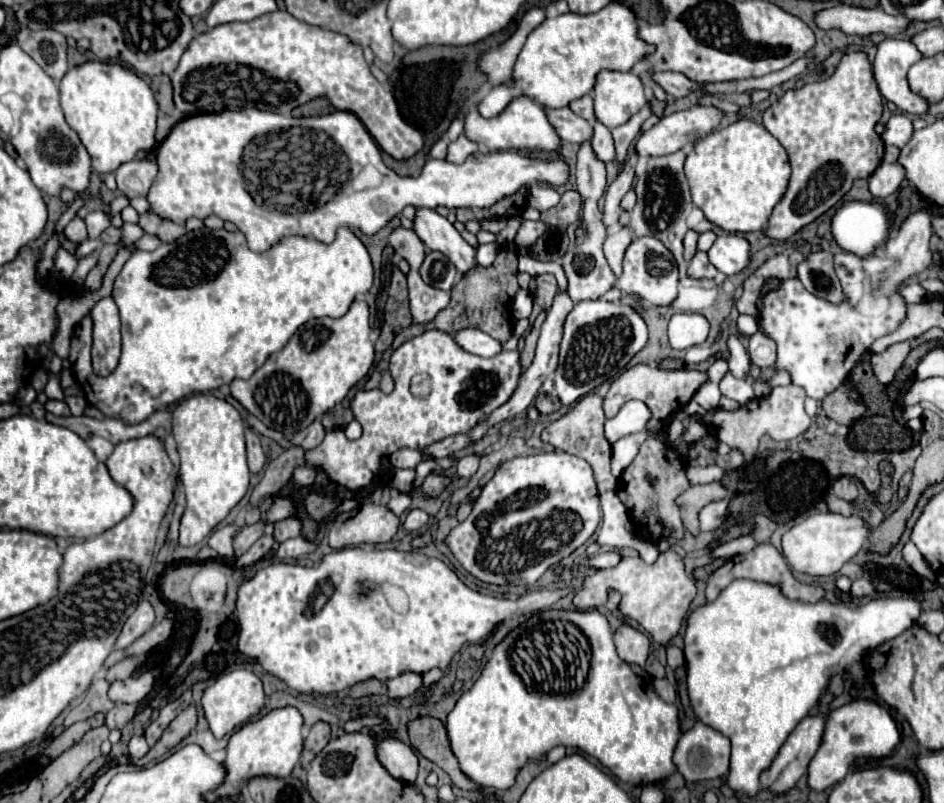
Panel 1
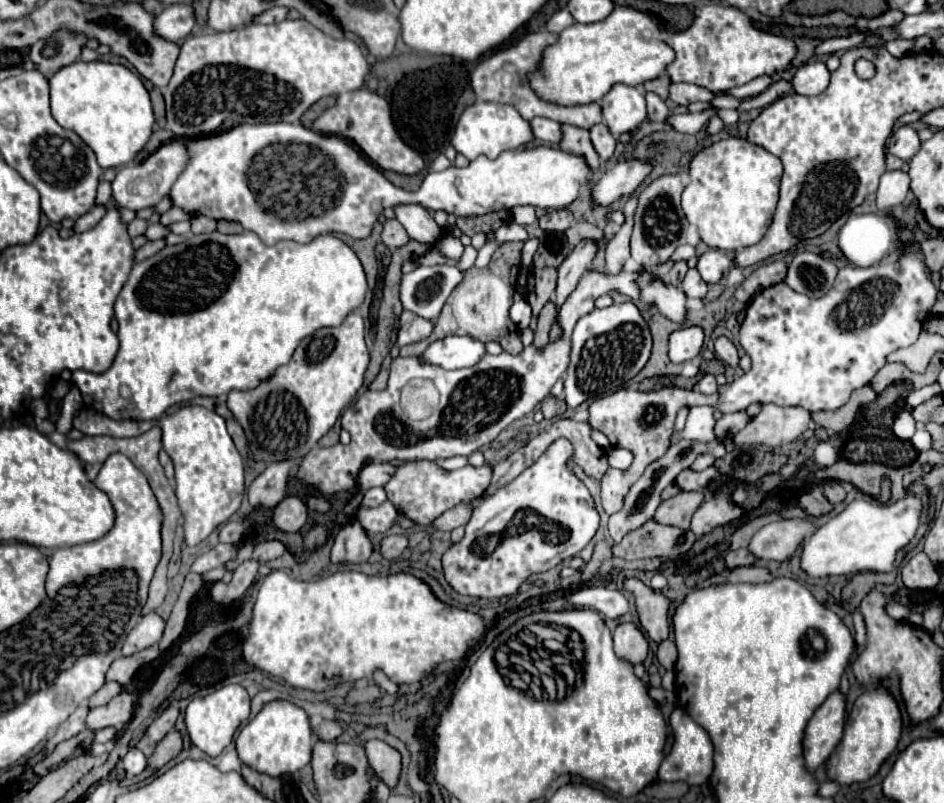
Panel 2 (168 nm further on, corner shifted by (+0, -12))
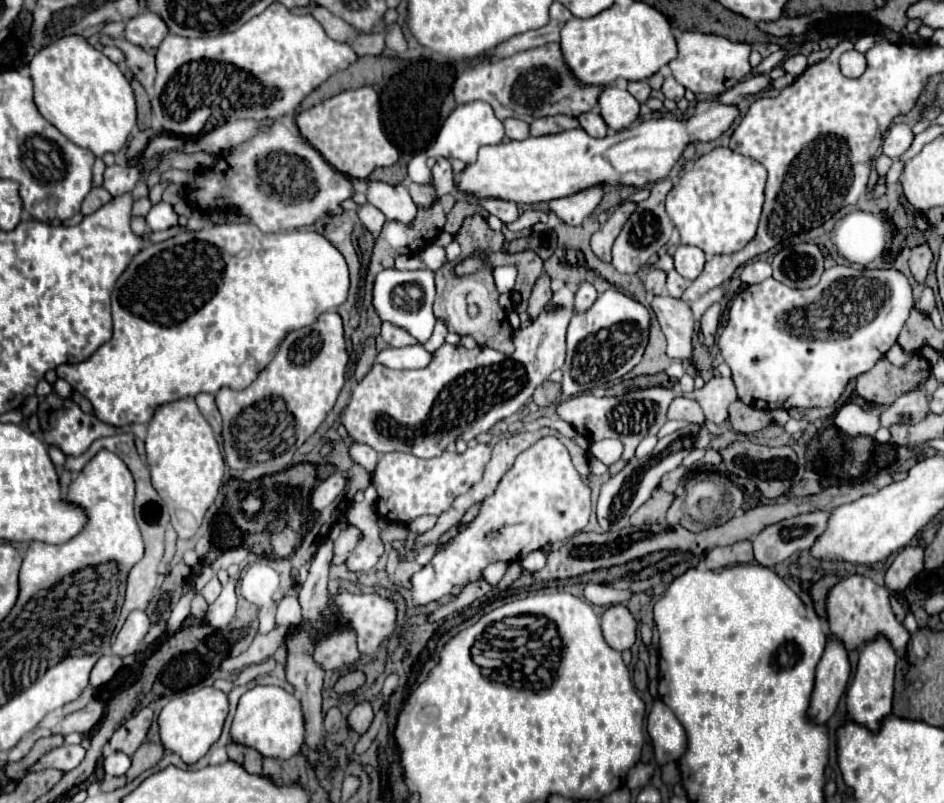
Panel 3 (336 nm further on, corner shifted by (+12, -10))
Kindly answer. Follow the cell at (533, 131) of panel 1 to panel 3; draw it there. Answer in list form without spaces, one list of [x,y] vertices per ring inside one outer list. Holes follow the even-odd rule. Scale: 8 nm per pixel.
[[[475,100],[469,104],[459,104],[453,114],[445,120],[445,124],[439,130],[439,136],[435,144],[429,148],[429,156],[443,156],[443,158],[459,158],[465,164],[473,164],[477,160],[477,150],[485,144],[499,144],[505,138],[505,126],[495,116],[493,108],[487,102]]]

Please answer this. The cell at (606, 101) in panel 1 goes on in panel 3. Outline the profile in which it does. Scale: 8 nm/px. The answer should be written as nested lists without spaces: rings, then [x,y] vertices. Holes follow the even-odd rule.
[[[607,86],[599,94],[599,114],[611,130],[623,130],[639,116],[639,102],[627,90]]]

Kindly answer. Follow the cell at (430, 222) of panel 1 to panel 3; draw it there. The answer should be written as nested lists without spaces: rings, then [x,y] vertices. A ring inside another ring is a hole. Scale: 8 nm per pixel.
[[[369,182],[367,200],[375,208],[379,208],[387,220],[397,220],[405,226],[411,226],[417,216],[417,206],[413,204],[403,184],[391,186],[385,182]]]

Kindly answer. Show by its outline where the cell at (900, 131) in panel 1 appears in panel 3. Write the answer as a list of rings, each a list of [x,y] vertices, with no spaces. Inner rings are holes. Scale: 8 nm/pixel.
[[[893,124],[883,140],[883,154],[897,160],[913,142],[913,132],[907,124]]]

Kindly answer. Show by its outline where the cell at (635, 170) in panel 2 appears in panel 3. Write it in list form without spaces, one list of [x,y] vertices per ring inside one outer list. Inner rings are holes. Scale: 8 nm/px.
[[[597,184],[591,188],[585,188],[577,194],[565,196],[565,198],[557,198],[553,202],[549,202],[549,208],[567,224],[581,224],[587,216],[591,216],[591,212],[597,208],[597,204],[603,200],[605,194],[605,184]]]

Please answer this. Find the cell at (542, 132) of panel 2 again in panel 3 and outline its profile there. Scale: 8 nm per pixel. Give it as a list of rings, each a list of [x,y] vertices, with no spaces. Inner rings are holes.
[[[507,118],[507,120],[503,120],[503,124],[505,124],[505,136],[509,140],[525,140],[525,138],[529,138],[529,124],[525,120]]]

